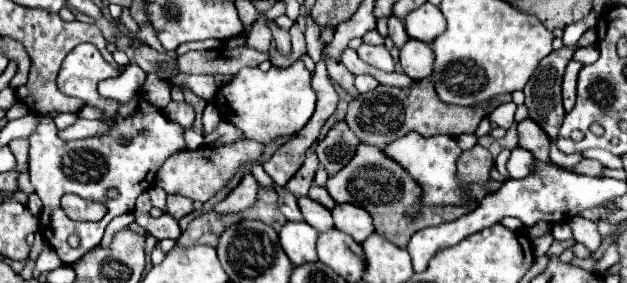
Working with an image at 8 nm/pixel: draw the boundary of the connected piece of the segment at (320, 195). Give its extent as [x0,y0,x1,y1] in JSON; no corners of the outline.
[309,186,335,210]

